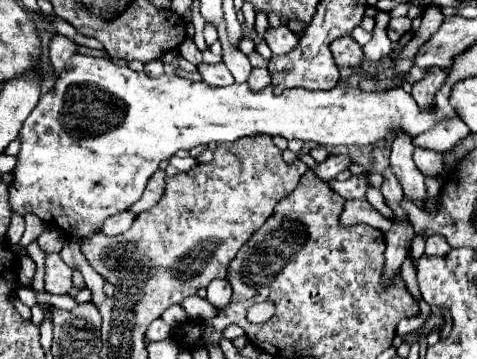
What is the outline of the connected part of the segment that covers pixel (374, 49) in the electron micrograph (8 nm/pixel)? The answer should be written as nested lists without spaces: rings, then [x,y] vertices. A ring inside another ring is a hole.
[[[376,13],[374,21],[376,21],[376,27],[372,31],[372,39],[362,47],[364,57],[368,61],[380,61],[382,57],[386,57],[390,53],[390,45],[392,45],[392,41],[386,35],[386,27],[390,21],[388,13]]]

